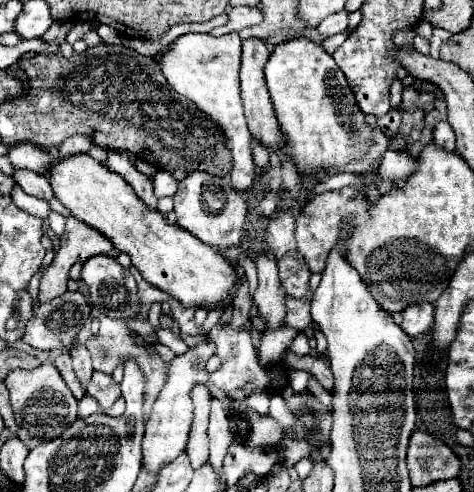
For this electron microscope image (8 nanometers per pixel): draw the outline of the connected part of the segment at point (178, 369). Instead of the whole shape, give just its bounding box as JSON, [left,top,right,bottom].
[142,342,227,472]

